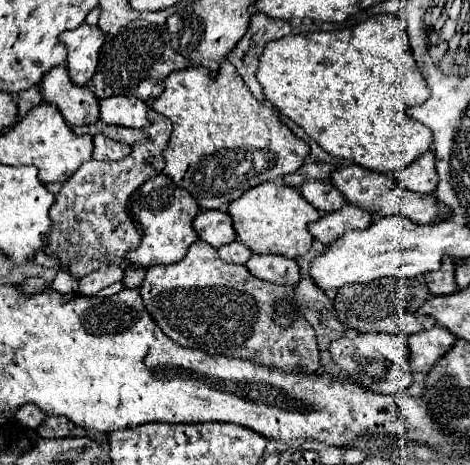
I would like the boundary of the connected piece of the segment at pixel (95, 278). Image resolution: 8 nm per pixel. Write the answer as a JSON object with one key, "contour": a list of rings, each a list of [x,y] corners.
{"contour":[[[107,266],[107,268],[101,268],[101,270],[91,272],[85,278],[81,278],[79,280],[79,292],[83,296],[95,296],[99,290],[119,282],[121,278],[123,278],[123,270],[119,266]]]}

